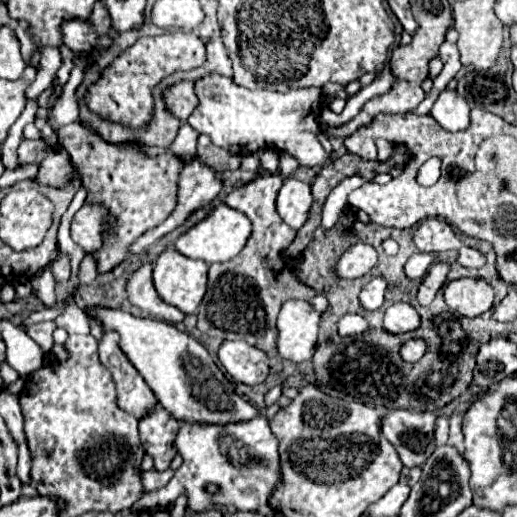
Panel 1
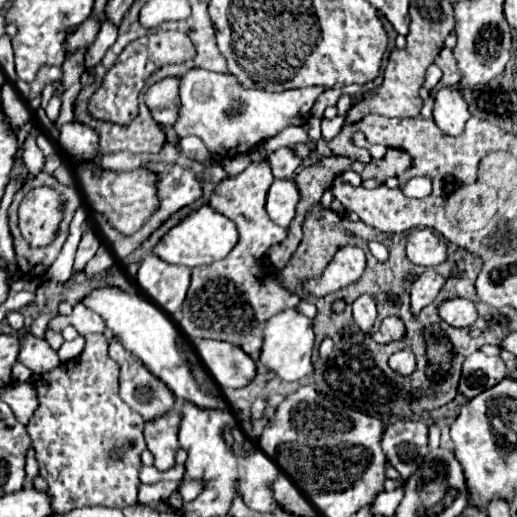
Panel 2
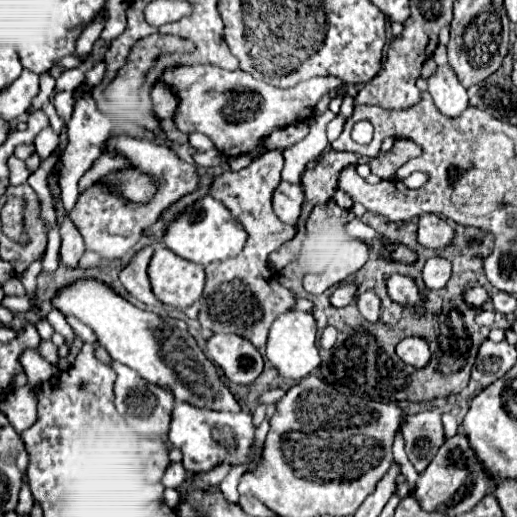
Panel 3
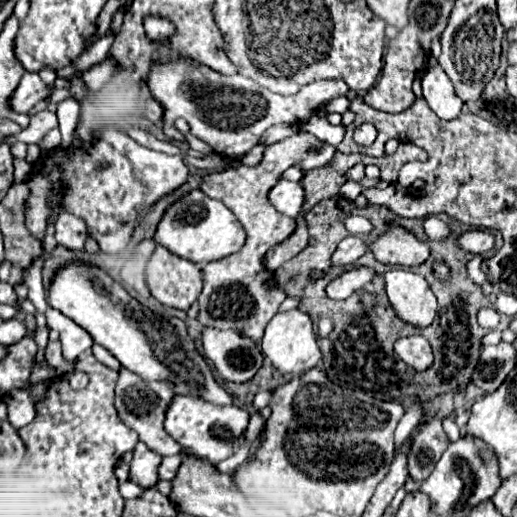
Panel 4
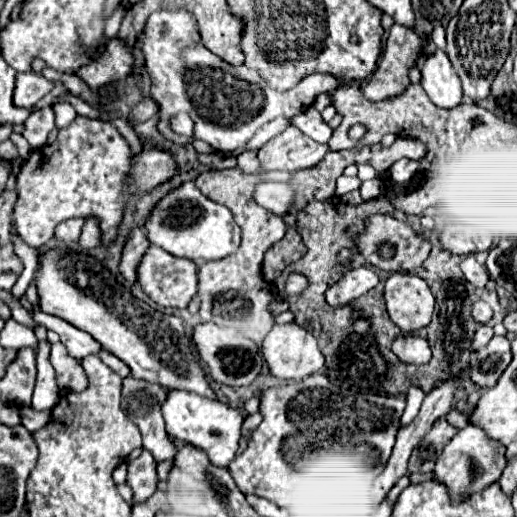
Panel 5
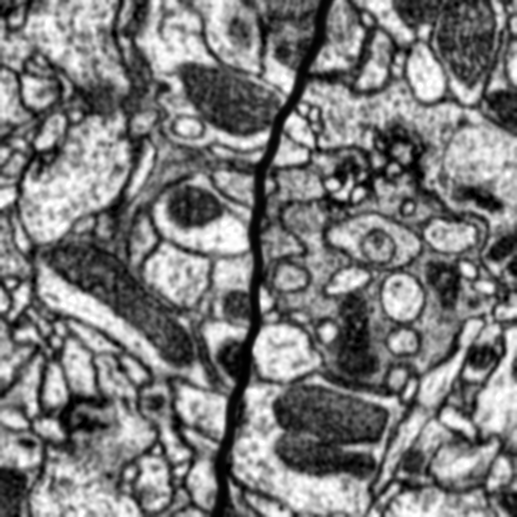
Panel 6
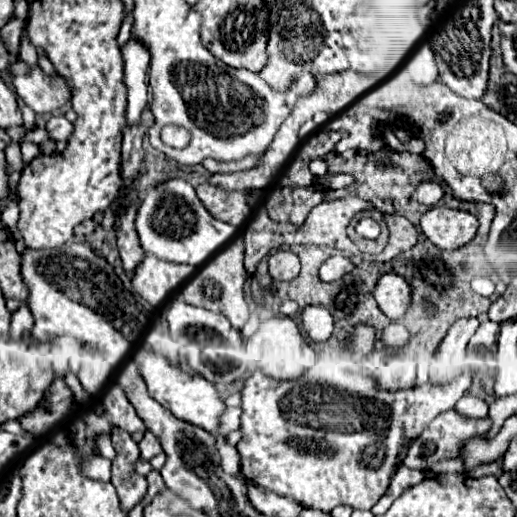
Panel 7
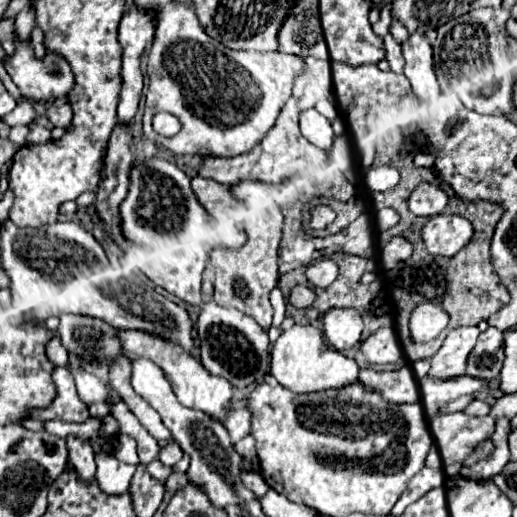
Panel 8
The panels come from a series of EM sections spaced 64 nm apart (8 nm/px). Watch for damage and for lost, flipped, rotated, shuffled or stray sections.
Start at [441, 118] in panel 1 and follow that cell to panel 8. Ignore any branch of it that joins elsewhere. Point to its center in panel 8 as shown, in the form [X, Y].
[418, 54]

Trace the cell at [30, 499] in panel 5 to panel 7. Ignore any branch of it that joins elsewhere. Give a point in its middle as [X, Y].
[62, 510]

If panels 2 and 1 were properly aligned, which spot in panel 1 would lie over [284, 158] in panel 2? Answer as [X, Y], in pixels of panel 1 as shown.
[294, 157]

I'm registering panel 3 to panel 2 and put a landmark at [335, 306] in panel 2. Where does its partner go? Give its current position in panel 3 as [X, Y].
[339, 299]

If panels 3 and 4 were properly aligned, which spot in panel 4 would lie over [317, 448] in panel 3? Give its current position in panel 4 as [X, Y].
[321, 449]

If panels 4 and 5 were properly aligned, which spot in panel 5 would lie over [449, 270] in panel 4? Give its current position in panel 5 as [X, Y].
[444, 269]

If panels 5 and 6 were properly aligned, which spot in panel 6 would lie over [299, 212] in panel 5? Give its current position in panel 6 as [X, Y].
[291, 209]

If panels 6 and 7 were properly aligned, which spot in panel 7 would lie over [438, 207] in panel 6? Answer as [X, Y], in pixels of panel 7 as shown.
[440, 198]

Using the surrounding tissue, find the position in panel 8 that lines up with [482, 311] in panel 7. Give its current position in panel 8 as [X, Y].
[485, 322]

